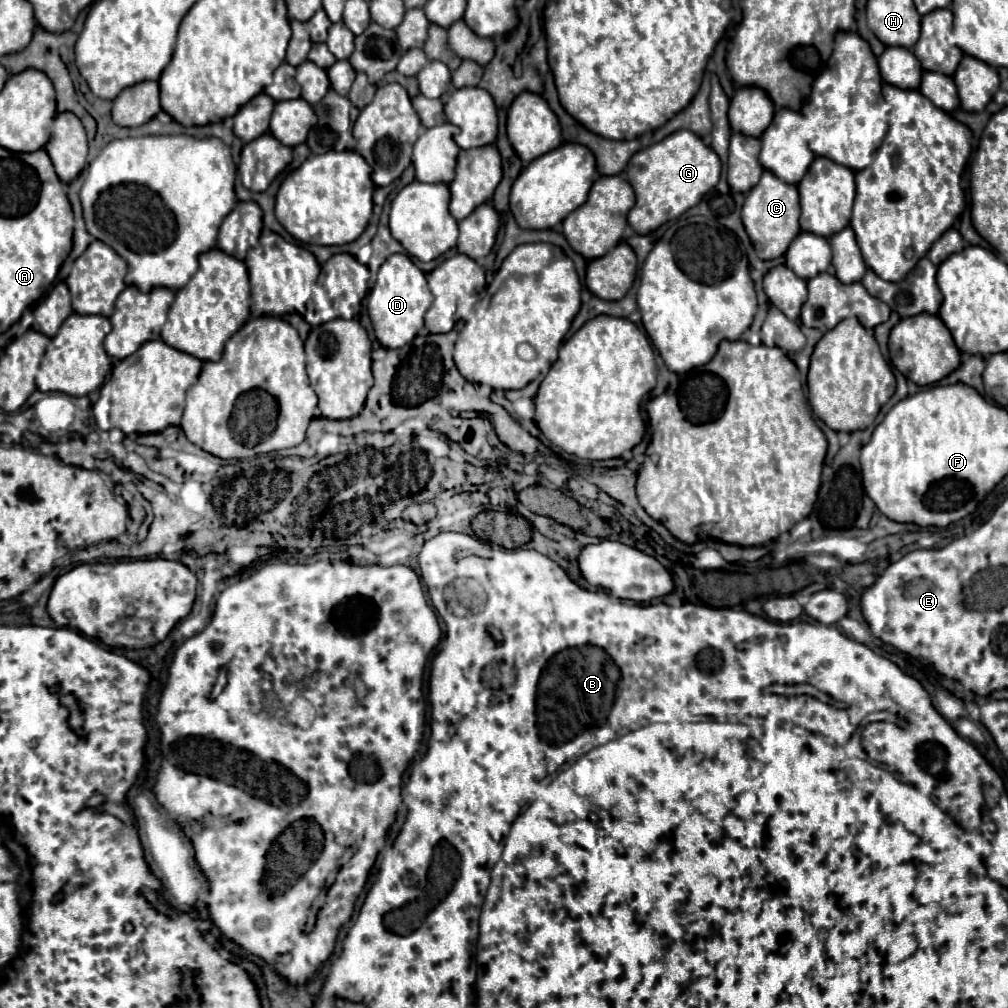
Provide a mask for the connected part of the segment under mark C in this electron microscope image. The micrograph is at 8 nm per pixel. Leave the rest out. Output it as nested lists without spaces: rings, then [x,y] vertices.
[[[765,171],[759,183],[747,193],[741,209],[741,219],[759,259],[781,257],[799,229],[799,193],[795,185],[785,183],[775,173]]]

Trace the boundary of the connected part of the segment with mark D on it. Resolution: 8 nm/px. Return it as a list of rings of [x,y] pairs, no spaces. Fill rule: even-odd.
[[[403,253],[387,257],[387,261],[379,269],[377,283],[369,293],[367,305],[367,312],[373,321],[375,337],[379,339],[379,343],[383,347],[397,349],[413,341],[417,331],[423,327],[423,315],[431,303],[433,295],[429,291],[425,273]]]

